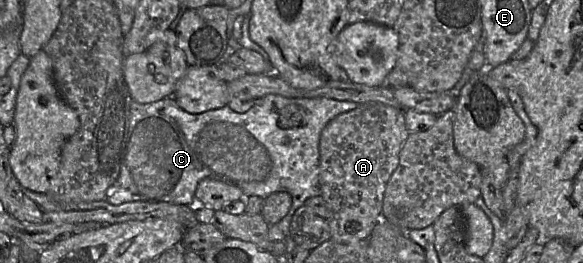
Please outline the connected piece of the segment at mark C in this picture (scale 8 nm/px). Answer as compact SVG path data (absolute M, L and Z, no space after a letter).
M269 94L259 99L247 112L234 112L228 105L215 110L206 111L199 114L190 114L181 109L173 97L161 99L159 101L147 104L141 104L132 101L130 107L130 123L128 128L128 140L123 160L121 164L120 175L117 181L107 190L106 199L110 204L120 205L126 202L146 201L146 202L165 202L183 205L196 205L195 192L199 182L205 178L222 181L228 184L236 185L243 191L245 197L258 196L264 200L275 192L288 192L292 197L291 207L284 218L278 222L278 227L284 231L286 237L290 237L290 223L296 210L300 208L306 200L311 197L321 195L319 184L319 141L323 128L336 116L357 108L359 104L350 101L340 101L326 97L316 98L297 98L290 99L276 94Z

